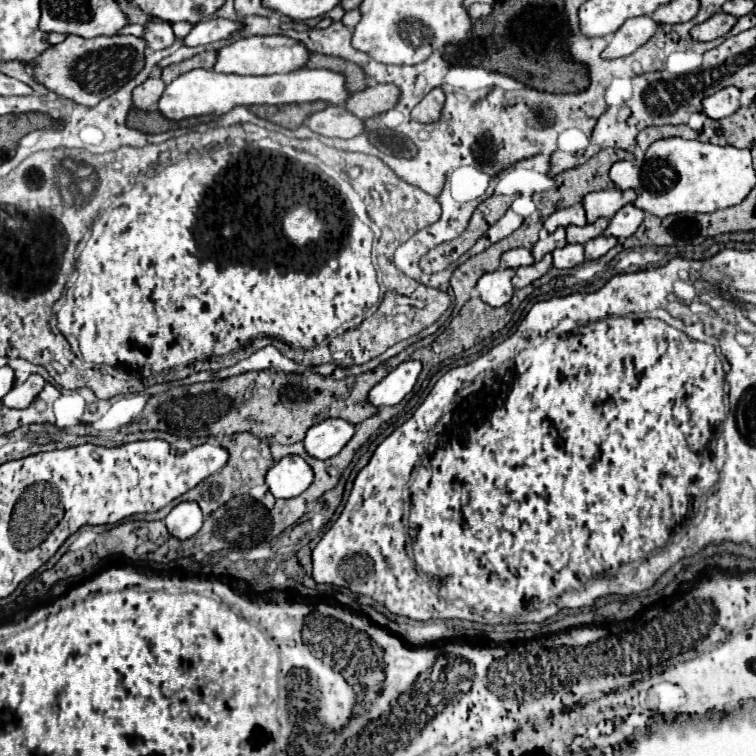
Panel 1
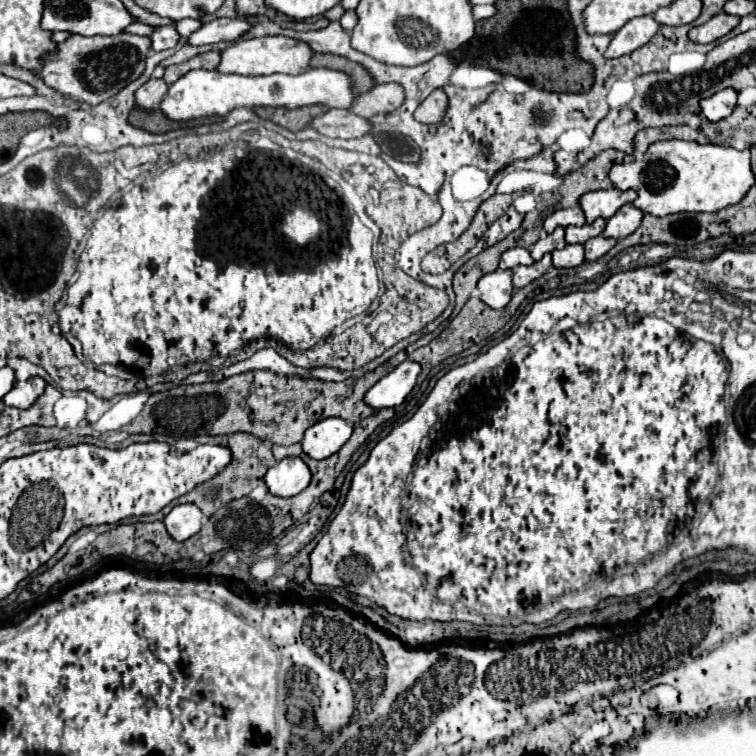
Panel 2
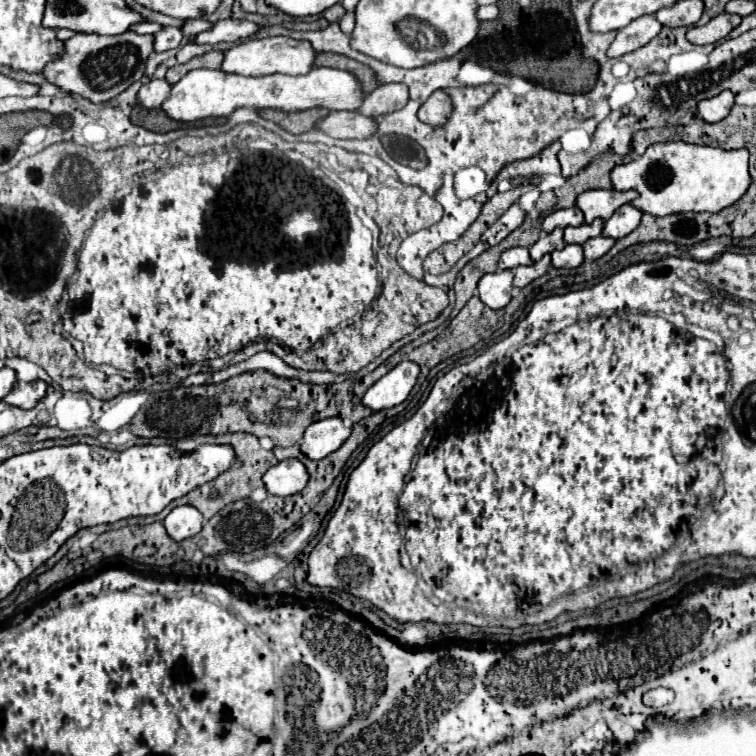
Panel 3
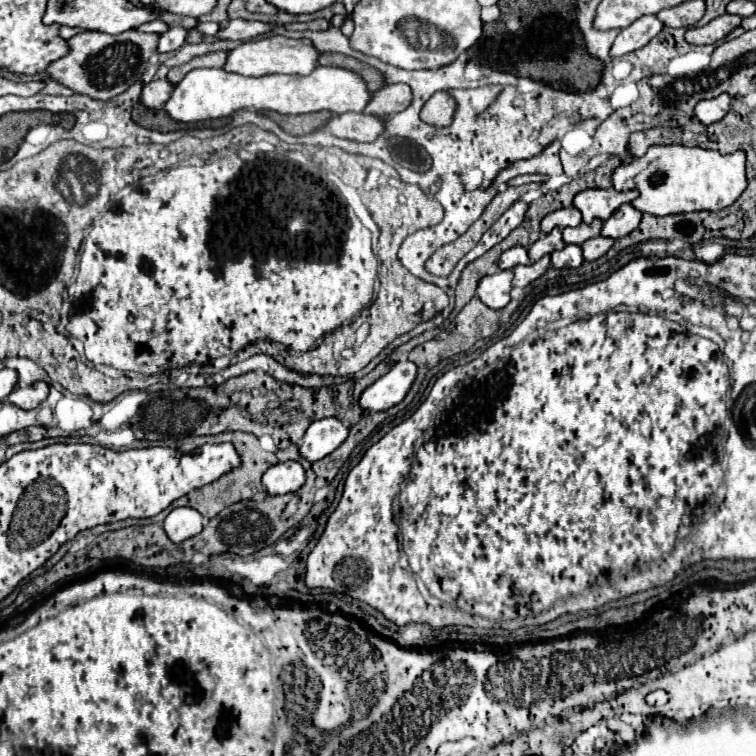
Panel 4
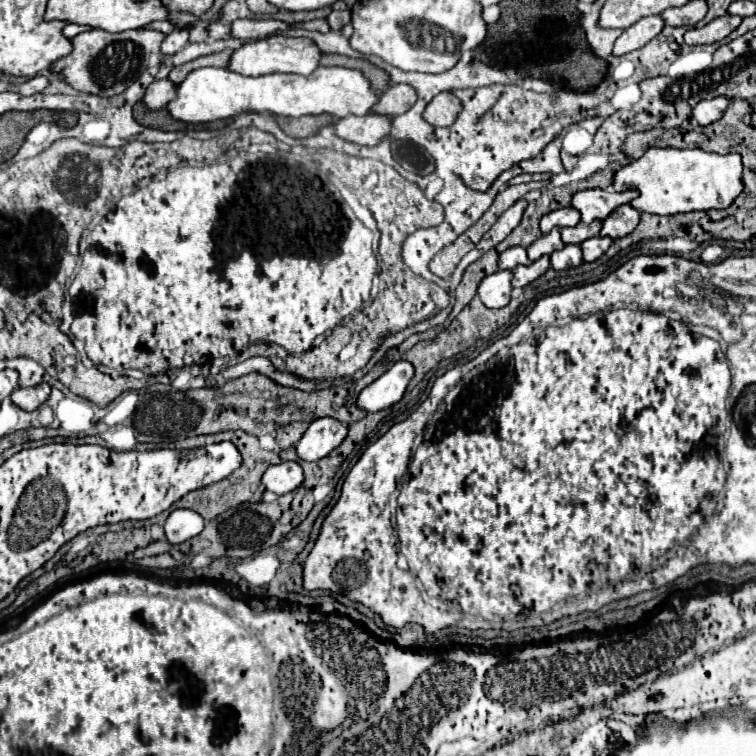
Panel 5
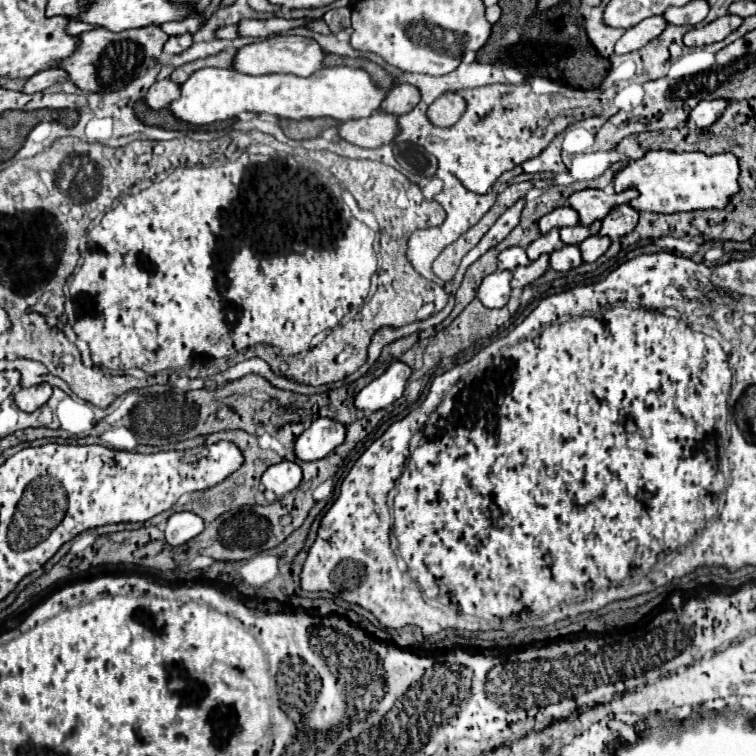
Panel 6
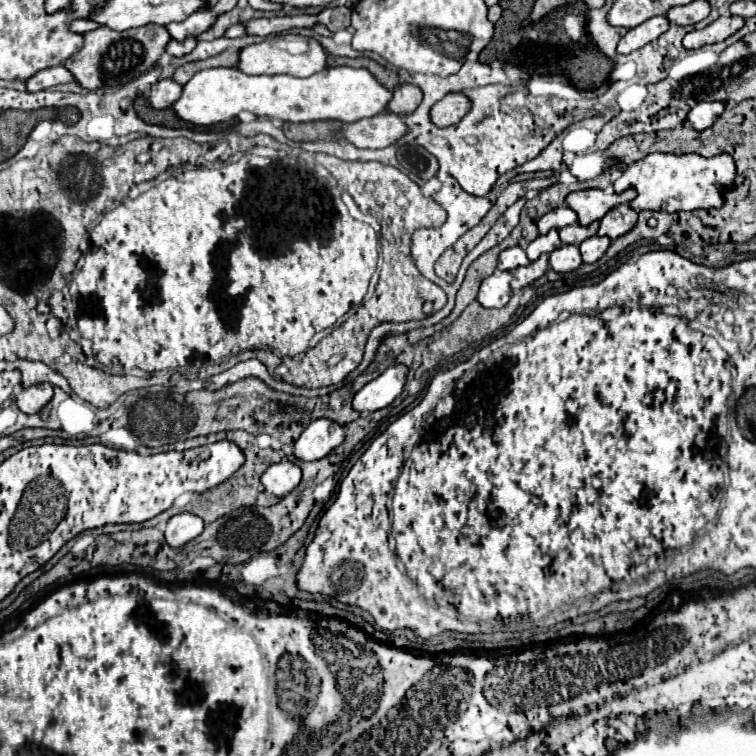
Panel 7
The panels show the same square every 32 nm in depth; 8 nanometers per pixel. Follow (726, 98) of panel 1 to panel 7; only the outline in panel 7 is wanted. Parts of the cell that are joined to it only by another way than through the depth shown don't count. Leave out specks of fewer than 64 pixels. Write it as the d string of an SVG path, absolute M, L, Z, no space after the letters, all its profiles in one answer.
M700 102L688 112L688 122L694 130L706 130L724 112L722 102Z

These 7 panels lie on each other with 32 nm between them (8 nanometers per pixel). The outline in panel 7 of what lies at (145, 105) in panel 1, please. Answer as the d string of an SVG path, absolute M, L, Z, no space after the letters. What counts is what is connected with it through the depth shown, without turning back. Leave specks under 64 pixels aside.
M160 80L158 84L152 86L150 104L158 110L170 108L180 98L180 92L182 92L182 86L176 84L174 80Z

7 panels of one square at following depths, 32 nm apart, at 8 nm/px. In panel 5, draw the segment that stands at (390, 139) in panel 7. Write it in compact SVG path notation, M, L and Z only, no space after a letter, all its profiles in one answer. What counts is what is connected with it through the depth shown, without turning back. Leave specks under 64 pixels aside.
M368 114L368 116L346 116L332 124L334 132L354 144L360 146L376 146L392 130L392 118L384 114Z

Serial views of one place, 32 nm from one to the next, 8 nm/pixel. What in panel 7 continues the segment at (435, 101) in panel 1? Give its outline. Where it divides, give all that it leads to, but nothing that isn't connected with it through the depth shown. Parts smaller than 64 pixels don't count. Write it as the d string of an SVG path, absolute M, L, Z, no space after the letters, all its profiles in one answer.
M446 94L440 102L436 102L430 110L430 118L436 126L446 128L452 124L458 124L472 108L472 102L464 94Z

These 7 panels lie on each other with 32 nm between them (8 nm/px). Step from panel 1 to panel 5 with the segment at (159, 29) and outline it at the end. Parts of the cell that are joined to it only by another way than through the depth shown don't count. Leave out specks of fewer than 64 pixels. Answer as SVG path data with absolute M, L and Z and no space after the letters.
M178 30L178 32L170 32L166 36L166 40L162 42L162 54L176 54L180 52L180 48L184 48L188 44L188 32L186 30Z

